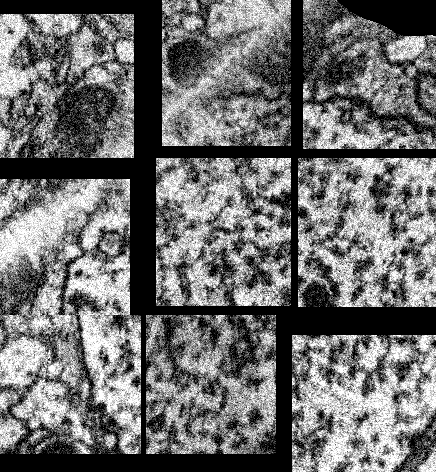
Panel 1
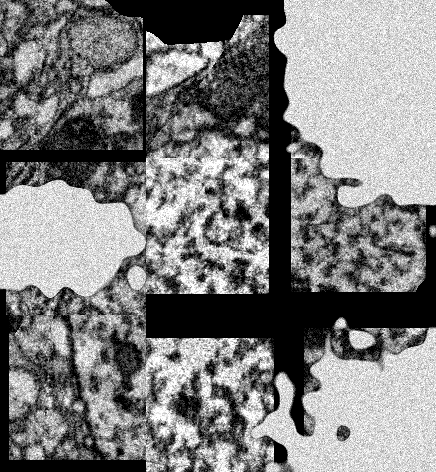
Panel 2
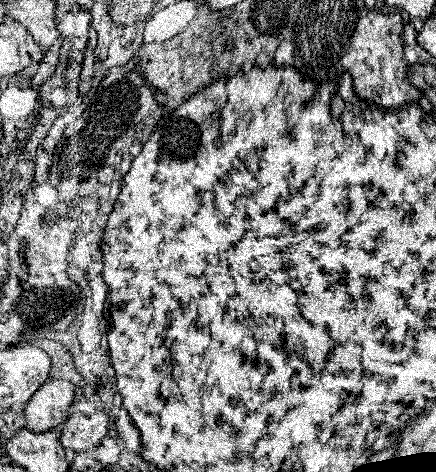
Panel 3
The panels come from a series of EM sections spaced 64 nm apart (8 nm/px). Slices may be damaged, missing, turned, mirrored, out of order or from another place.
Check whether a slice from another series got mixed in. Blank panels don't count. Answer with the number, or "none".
none

